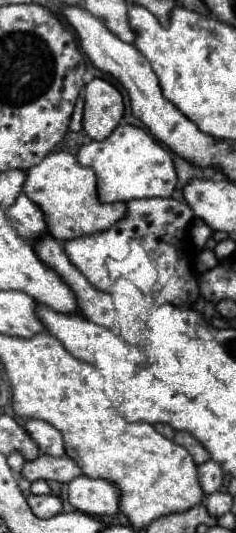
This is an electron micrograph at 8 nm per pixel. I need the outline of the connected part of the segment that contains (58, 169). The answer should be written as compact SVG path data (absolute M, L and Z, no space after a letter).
M67 151L51 152L39 164L29 168L23 186L25 196L41 208L47 222L47 232L63 242L107 230L115 222L119 222L127 210L123 202L99 202L95 188L95 172L91 168L79 166L77 158Z

